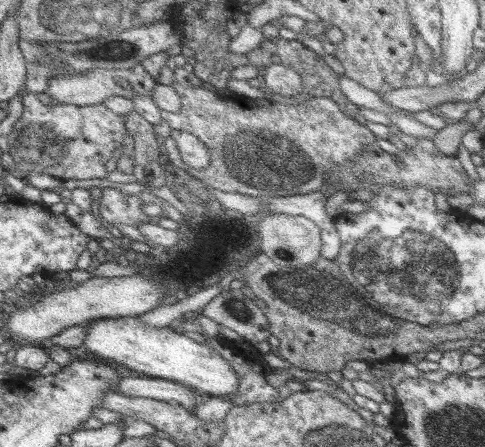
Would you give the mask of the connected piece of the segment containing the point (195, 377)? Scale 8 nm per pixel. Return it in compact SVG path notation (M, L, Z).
M132 317L100 319L86 325L84 348L128 370L182 384L206 397L230 396L238 388L238 374L234 373L233 365L209 345L198 343L182 331L154 328Z

